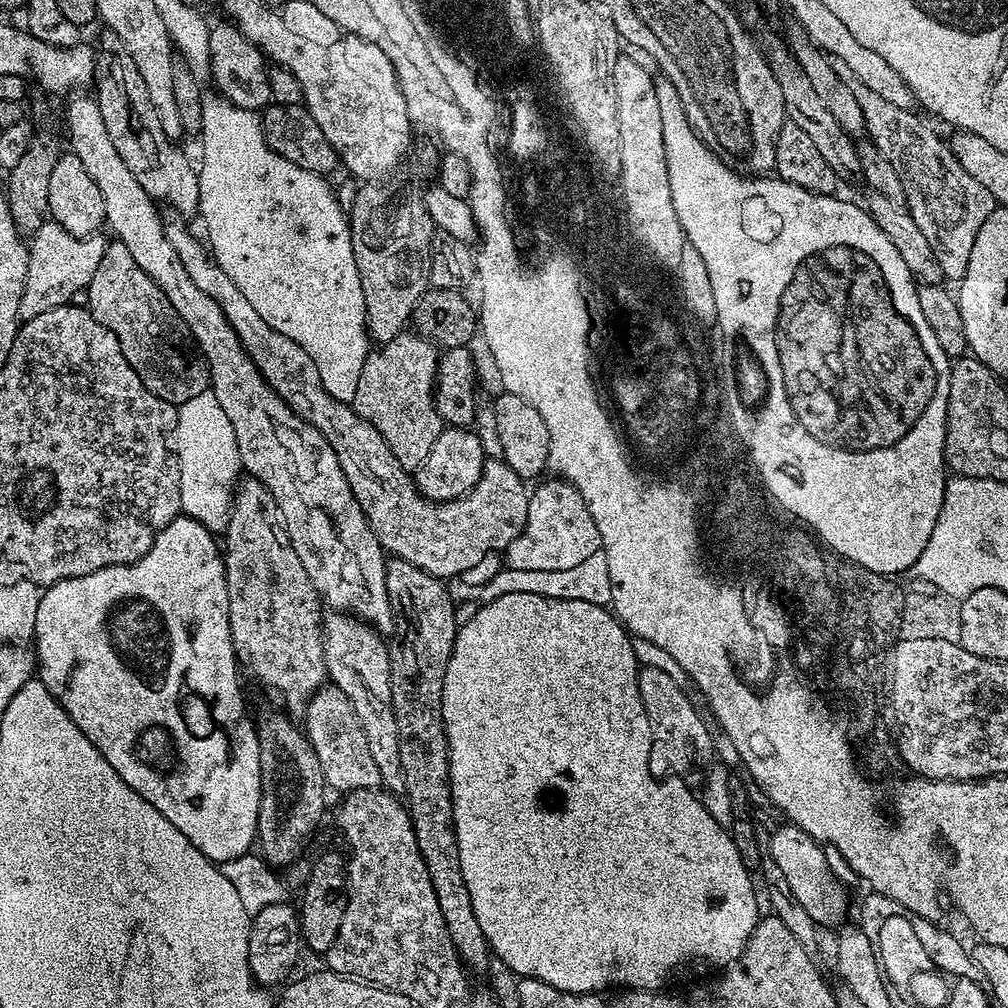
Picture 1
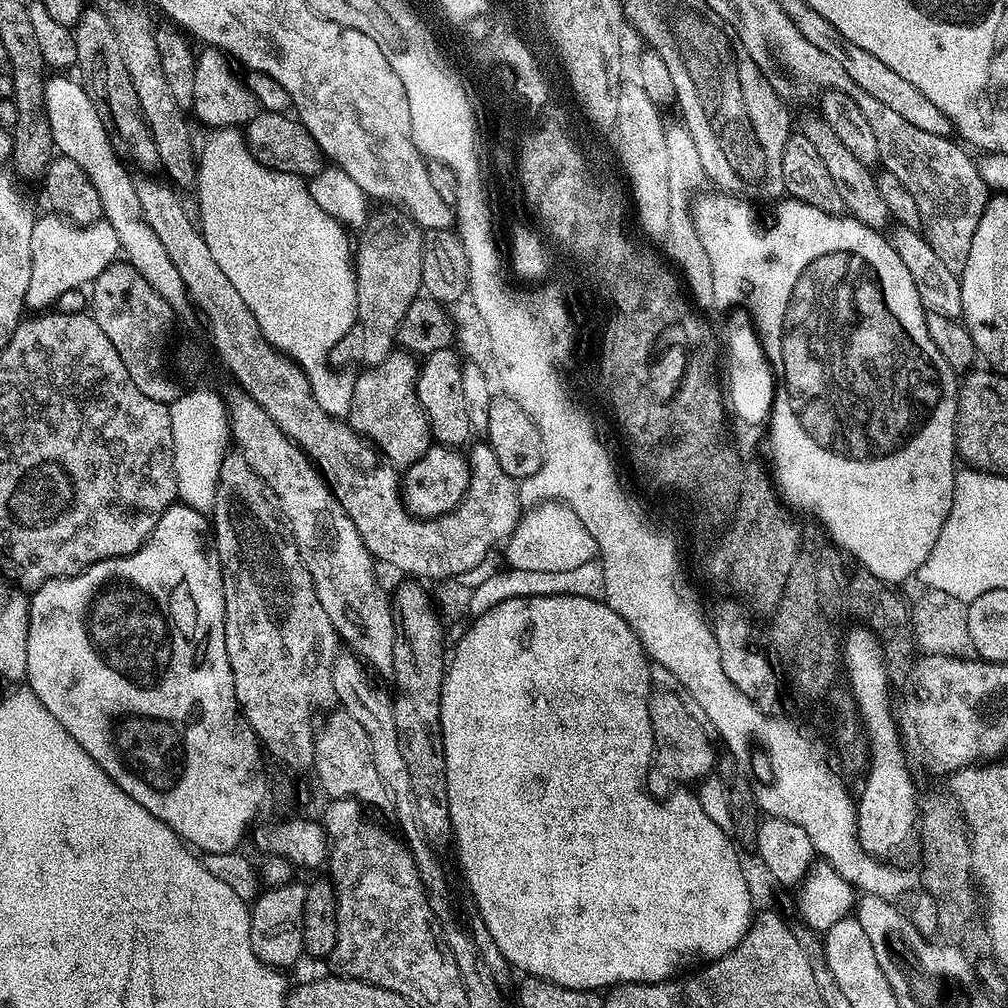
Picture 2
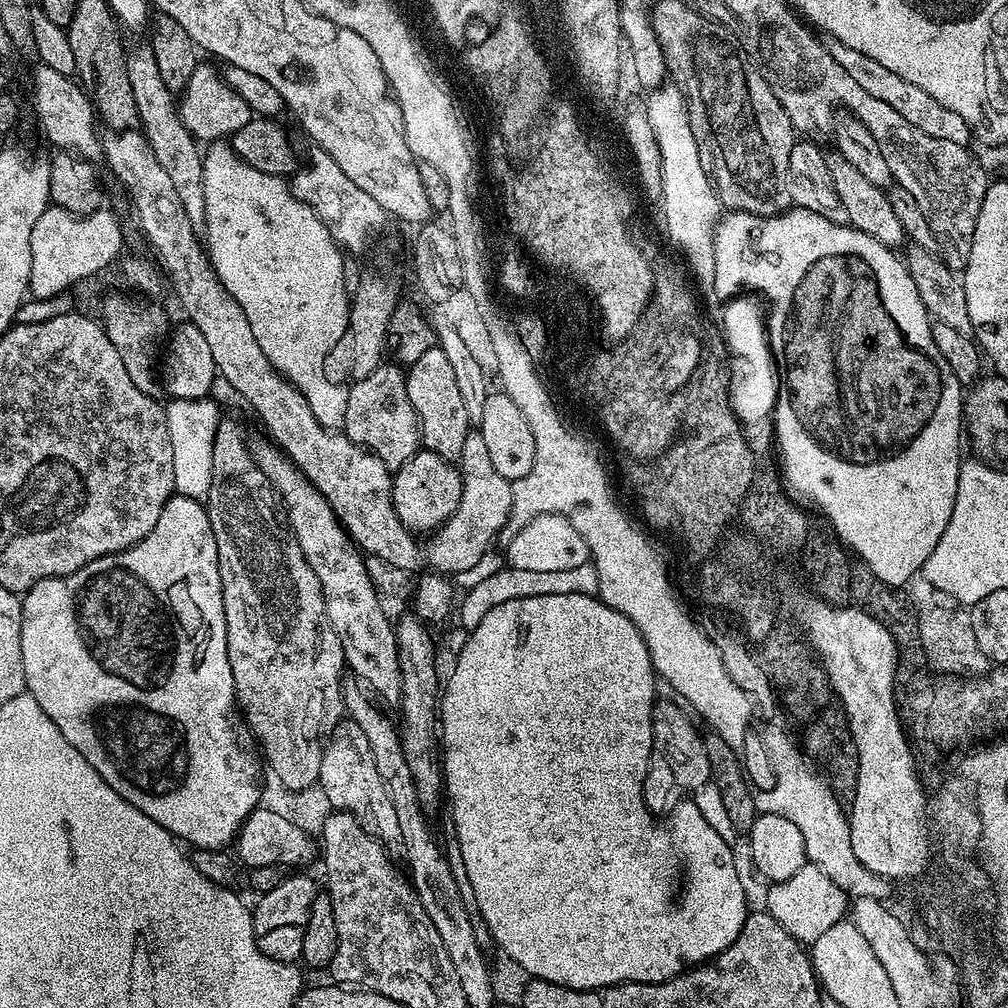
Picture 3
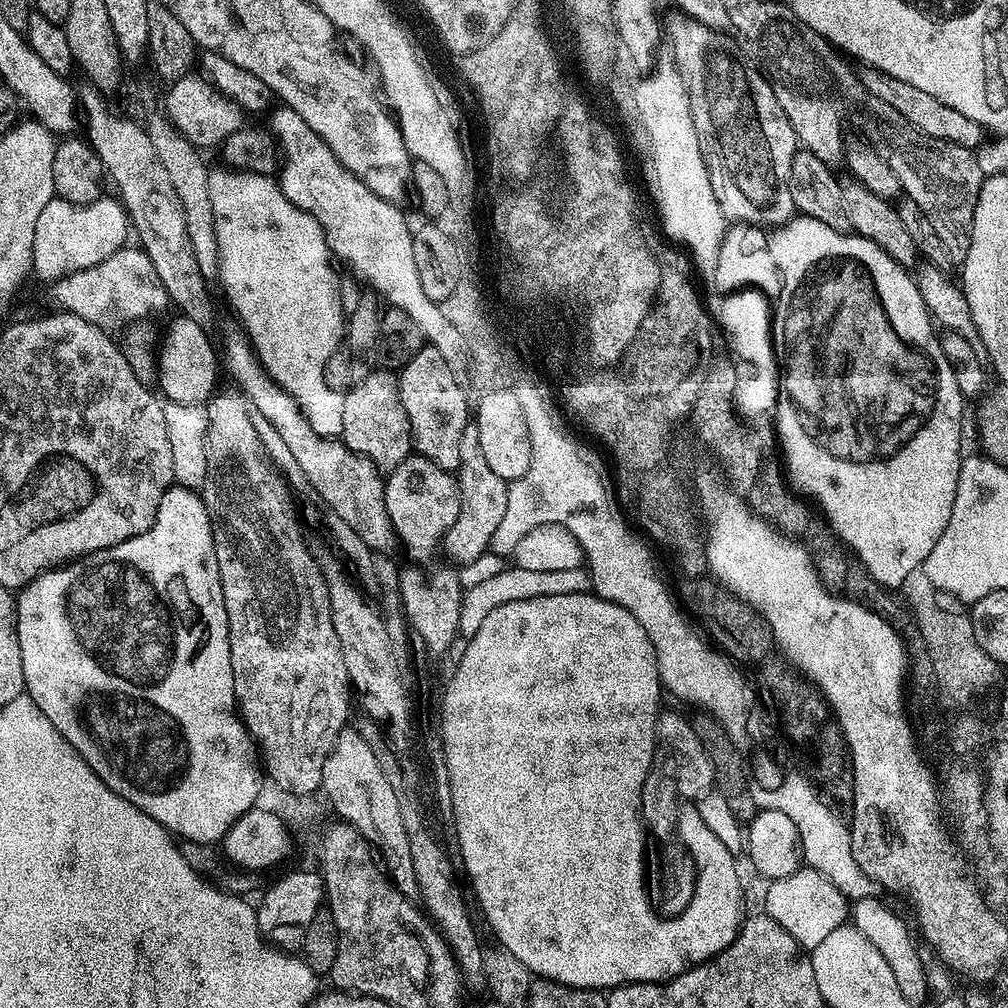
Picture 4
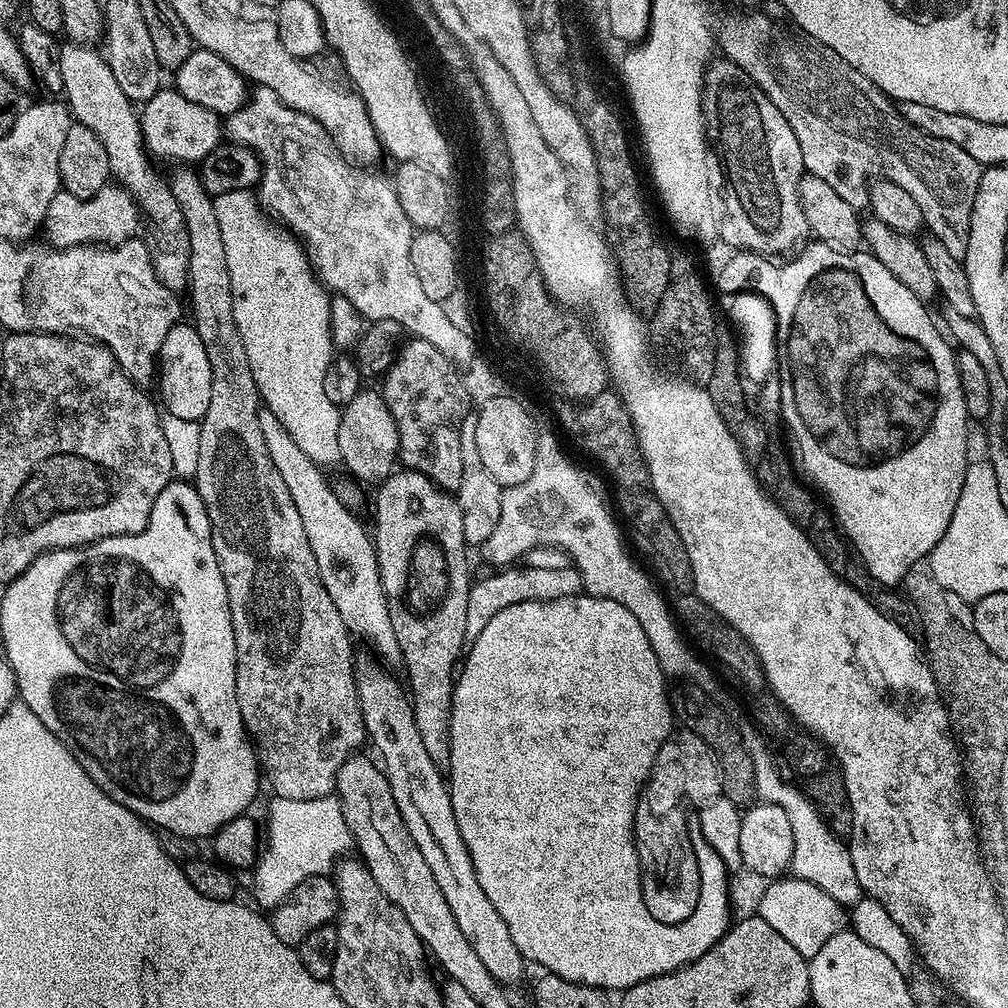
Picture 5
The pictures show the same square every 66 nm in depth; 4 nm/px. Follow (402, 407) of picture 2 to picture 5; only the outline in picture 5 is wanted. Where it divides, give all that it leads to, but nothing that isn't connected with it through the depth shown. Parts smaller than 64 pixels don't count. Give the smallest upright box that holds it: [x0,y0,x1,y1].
[338,390,400,486]

